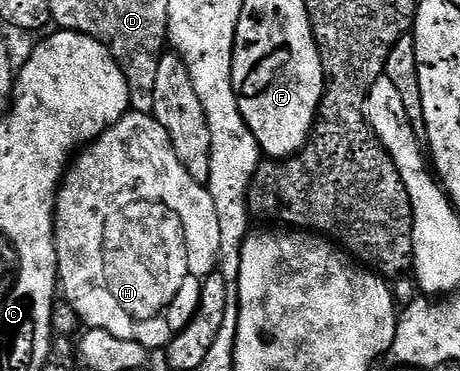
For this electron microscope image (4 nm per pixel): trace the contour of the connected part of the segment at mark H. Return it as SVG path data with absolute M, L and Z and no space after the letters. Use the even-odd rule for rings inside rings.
M148 111L126 112L122 120L110 124L102 136L80 149L58 187L53 205L53 246L57 252L60 291L63 296L65 292L66 302L85 326L107 330L115 338L139 342L150 350L164 349L173 341L173 335L197 311L197 268L201 274L210 271L209 263L217 252L217 244L217 215L208 187L187 174L171 146L167 130ZM87 250L107 250L123 256L121 260L109 260L111 266L105 260L101 282L107 292L89 286L99 282L89 280L97 276L87 274Z

